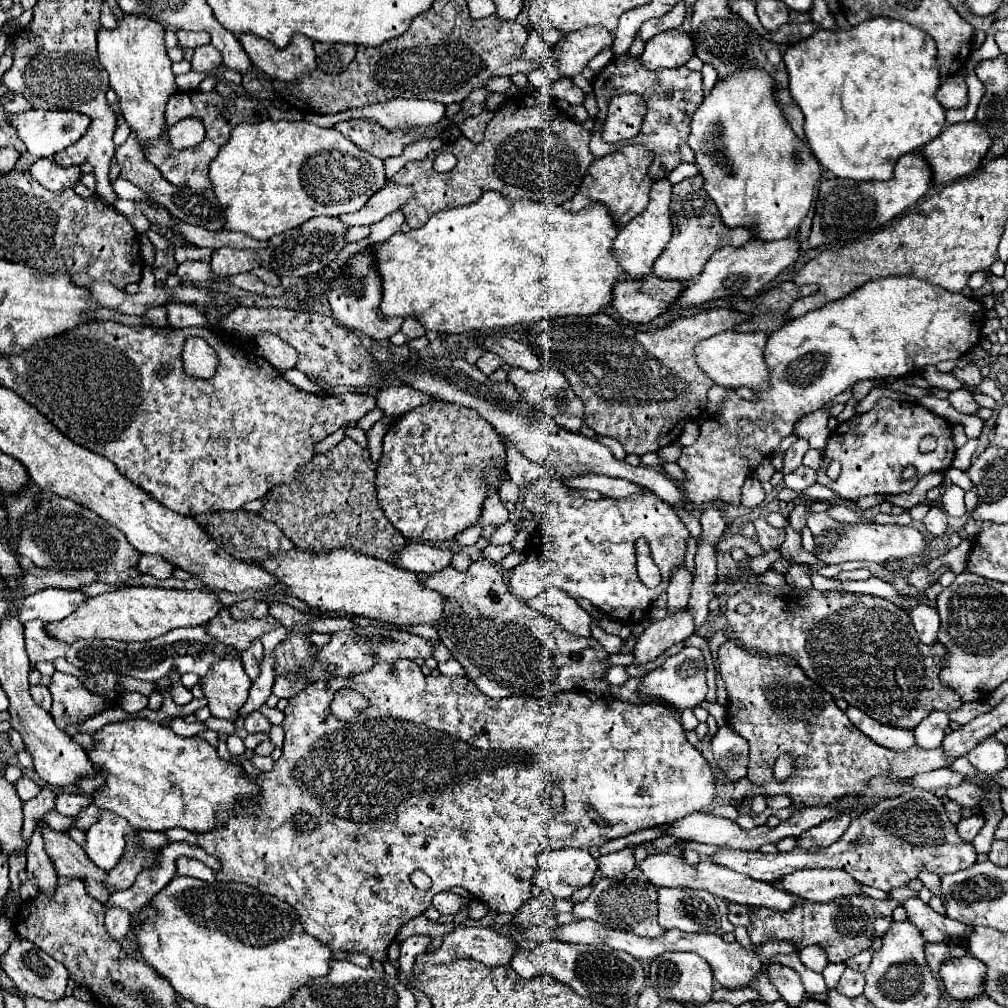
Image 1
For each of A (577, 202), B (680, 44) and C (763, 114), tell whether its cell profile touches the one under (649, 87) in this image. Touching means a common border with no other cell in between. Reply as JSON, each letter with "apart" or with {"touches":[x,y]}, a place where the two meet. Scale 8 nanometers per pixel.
{"A":{"touches":[650,159]},"B":{"touches":[657,69]},"C":{"touches":[690,130]}}

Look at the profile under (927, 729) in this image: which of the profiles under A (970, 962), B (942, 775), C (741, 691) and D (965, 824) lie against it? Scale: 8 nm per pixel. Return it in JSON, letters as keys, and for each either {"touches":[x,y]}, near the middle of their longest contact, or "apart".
{"A":"apart","B":"apart","C":{"touches":[925,748]},"D":"apart"}

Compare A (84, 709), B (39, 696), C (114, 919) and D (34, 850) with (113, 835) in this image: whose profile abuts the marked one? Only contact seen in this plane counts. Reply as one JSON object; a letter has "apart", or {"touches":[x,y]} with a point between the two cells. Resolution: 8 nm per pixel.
{"A":"apart","B":"apart","C":"apart","D":"apart"}

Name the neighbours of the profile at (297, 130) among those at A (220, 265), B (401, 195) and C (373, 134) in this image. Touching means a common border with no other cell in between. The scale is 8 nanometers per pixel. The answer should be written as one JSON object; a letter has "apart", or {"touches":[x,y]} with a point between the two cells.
{"A":{"touches":[302,223]},"B":{"touches":[366,201]},"C":{"touches":[357,145]}}

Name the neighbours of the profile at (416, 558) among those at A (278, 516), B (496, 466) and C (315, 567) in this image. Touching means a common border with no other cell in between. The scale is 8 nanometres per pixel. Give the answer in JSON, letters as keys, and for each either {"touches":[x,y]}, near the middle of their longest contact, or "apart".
{"A":{"touches":[398,553]},"B":{"touches":[416,541]},"C":{"touches":[408,569]}}

